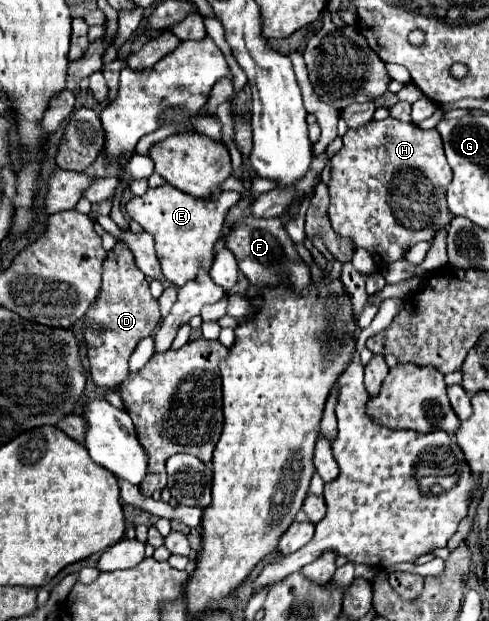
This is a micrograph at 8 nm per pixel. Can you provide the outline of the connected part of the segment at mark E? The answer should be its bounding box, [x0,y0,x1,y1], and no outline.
[127,184,239,288]

